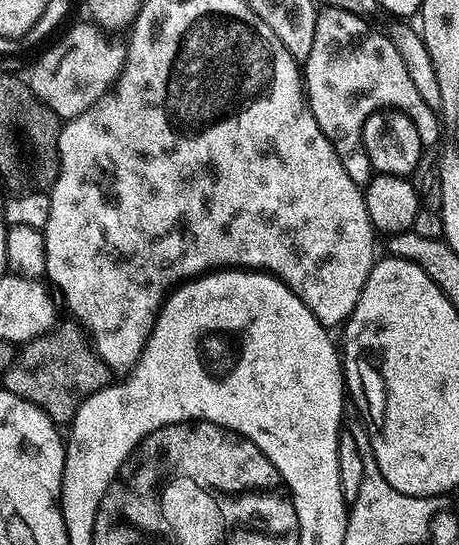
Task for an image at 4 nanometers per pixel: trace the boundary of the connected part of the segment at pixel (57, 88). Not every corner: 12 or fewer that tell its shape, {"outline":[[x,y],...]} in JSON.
{"outline":[[91,25],[38,54],[30,91],[62,120],[90,110],[127,43]]}

